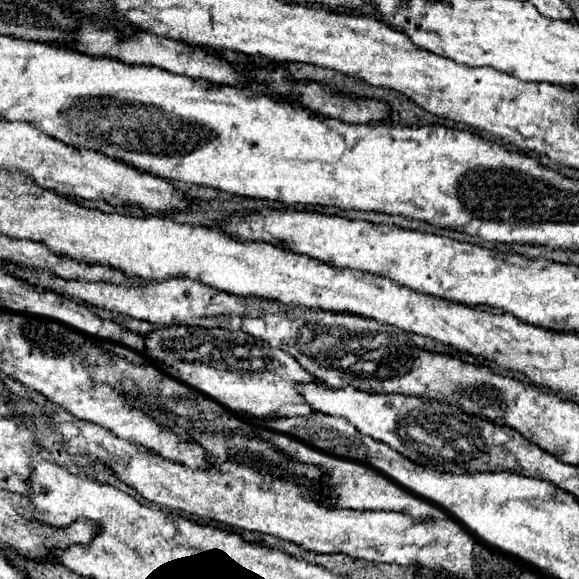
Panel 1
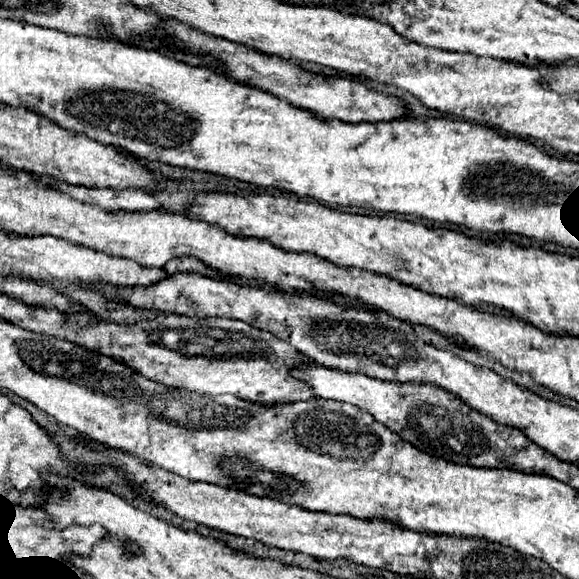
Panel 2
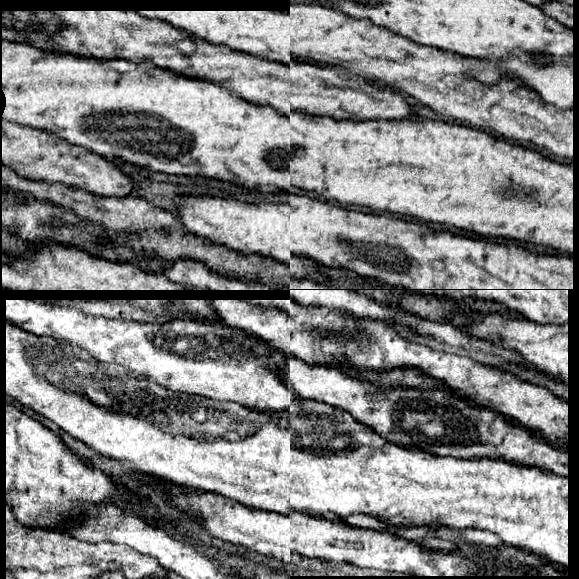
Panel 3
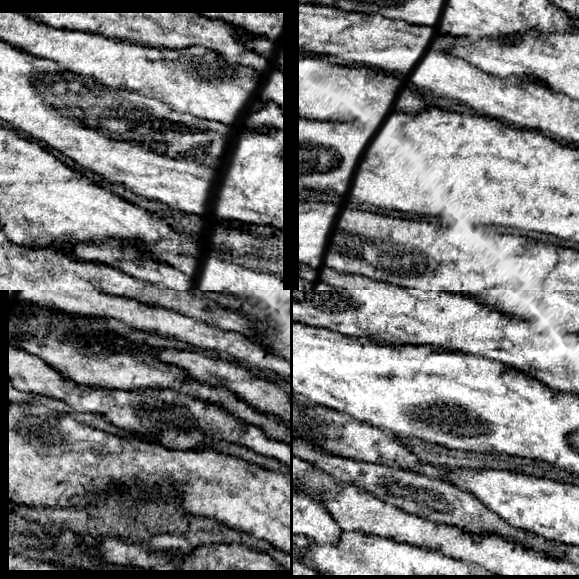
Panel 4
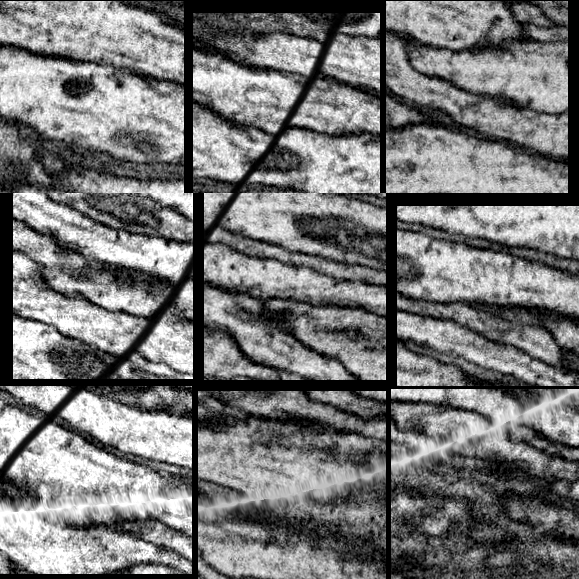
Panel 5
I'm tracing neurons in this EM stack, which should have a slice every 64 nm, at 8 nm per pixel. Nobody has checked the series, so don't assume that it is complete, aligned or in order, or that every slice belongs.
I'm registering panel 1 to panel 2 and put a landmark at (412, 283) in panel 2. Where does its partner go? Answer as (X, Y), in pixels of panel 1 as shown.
(406, 289)

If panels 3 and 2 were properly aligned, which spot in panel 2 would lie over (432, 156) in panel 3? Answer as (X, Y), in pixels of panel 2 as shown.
(434, 155)

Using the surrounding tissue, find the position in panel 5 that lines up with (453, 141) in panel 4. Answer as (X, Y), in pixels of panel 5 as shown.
(431, 152)

